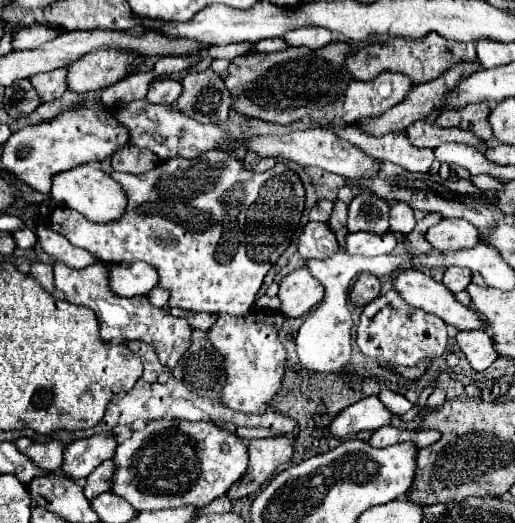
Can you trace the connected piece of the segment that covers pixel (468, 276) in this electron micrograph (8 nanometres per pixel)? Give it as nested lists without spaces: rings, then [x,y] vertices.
[[[456,266],[446,268],[444,280],[442,280],[442,284],[444,284],[450,292],[454,292],[454,294],[466,290],[466,286],[468,286],[470,282],[472,282],[472,272],[466,270],[466,268],[456,268]]]

